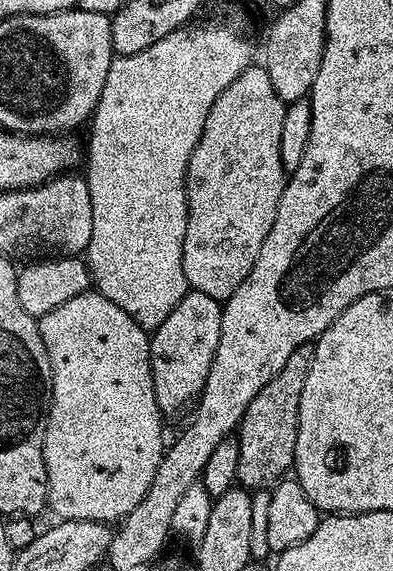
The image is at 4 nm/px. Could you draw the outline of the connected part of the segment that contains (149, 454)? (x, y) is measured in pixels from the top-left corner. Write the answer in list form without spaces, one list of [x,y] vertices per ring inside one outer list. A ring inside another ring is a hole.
[[[90,290],[71,298],[71,302],[63,302],[63,306],[55,306],[47,315],[40,317],[41,337],[43,346],[49,355],[51,370],[53,371],[53,382],[51,385],[51,399],[47,409],[45,420],[45,441],[43,442],[43,458],[47,470],[47,482],[49,483],[48,507],[53,508],[57,518],[61,520],[90,520],[100,524],[112,525],[114,522],[124,520],[135,506],[147,494],[147,486],[151,486],[151,478],[155,478],[155,470],[159,470],[159,462],[165,454],[167,440],[161,437],[161,423],[163,417],[157,399],[155,398],[155,386],[151,374],[151,362],[149,361],[149,337],[150,333],[127,314],[127,310],[119,310],[115,302],[111,302],[106,296],[102,296],[96,290]]]

